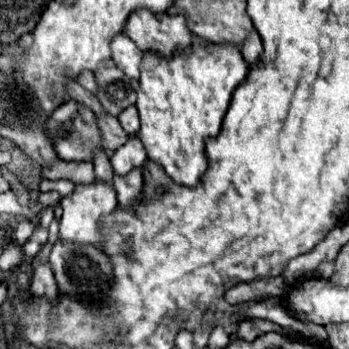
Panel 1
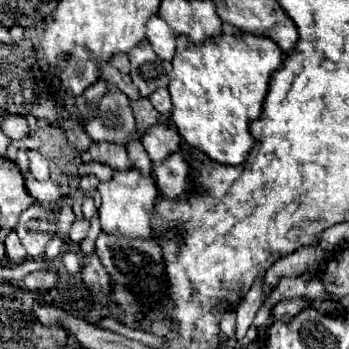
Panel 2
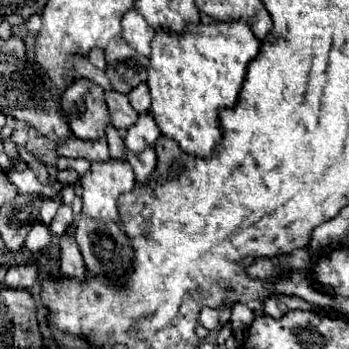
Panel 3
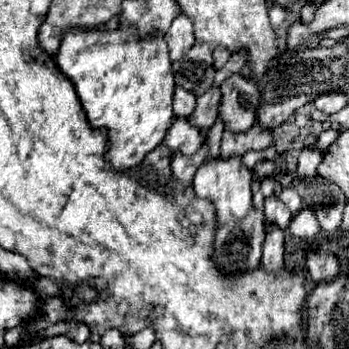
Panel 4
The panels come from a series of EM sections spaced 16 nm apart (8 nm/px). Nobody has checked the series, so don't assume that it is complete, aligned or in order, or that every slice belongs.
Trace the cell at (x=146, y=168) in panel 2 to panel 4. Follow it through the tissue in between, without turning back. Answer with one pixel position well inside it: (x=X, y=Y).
(x=213, y=137)

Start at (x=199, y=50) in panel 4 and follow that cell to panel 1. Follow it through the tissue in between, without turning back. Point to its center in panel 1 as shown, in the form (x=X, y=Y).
(x=115, y=91)

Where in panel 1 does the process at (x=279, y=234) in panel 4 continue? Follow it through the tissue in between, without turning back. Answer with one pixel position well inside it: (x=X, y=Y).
(x=44, y=285)

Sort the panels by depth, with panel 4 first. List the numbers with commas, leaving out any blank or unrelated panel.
4, 3, 1, 2

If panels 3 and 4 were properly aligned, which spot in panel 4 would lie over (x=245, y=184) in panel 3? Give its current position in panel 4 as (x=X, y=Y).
(x=83, y=201)

